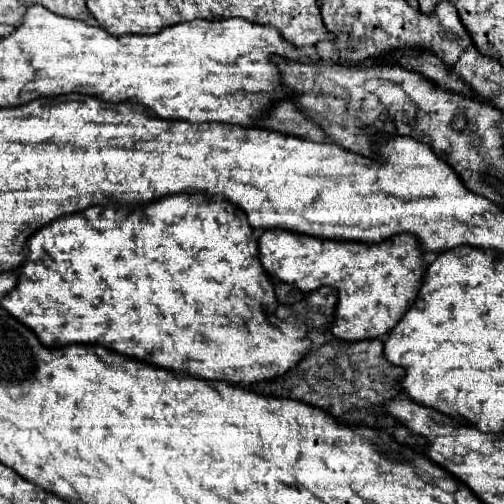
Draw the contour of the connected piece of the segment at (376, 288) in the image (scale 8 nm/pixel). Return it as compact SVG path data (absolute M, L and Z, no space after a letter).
M267 230L259 238L259 260L269 276L293 284L301 292L313 292L321 286L335 288L339 300L331 330L337 338L351 342L387 334L415 300L425 270L419 244L409 234L399 234L379 244L361 244L325 242L323 238L289 234L285 230Z

